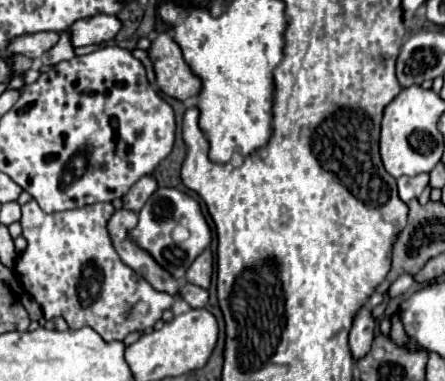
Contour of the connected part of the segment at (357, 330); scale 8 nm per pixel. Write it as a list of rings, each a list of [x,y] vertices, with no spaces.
[[[363,305],[357,315],[355,315],[355,321],[353,321],[353,327],[351,327],[351,333],[349,333],[349,347],[351,347],[351,353],[355,359],[363,357],[369,353],[371,349],[371,341],[375,337],[375,319],[371,315],[371,309],[367,305]]]

